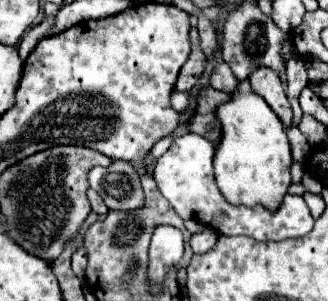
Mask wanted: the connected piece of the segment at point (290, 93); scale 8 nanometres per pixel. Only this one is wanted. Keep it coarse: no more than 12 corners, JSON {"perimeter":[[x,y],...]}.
{"perimeter":[[304,60],[286,62],[286,96],[294,126],[302,118],[298,96],[306,88]]}

